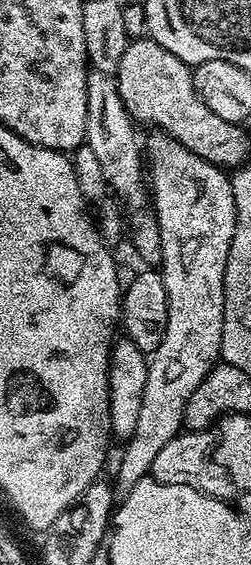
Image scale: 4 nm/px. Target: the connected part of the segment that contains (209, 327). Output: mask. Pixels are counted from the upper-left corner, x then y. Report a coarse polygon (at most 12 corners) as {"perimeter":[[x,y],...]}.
{"perimeter":[[169,135],[143,151],[167,333],[115,491],[149,475],[221,359],[233,180]]}

